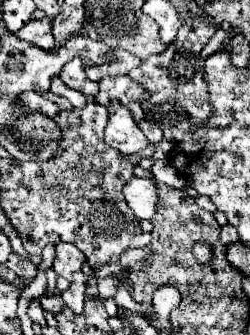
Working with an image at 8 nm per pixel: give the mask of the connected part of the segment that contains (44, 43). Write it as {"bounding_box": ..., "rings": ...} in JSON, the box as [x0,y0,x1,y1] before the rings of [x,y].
{"bounding_box":[16,18,54,50],"rings":[[[50,18],[42,20],[30,20],[22,30],[16,32],[20,40],[32,42],[34,46],[40,46],[42,50],[52,50],[54,48],[54,38],[52,38],[52,26]]]}

